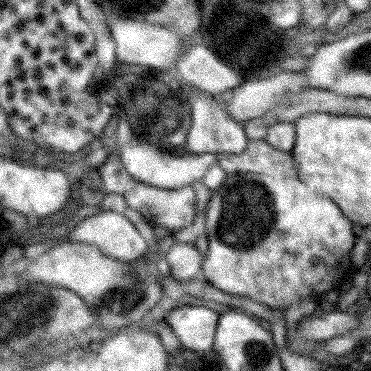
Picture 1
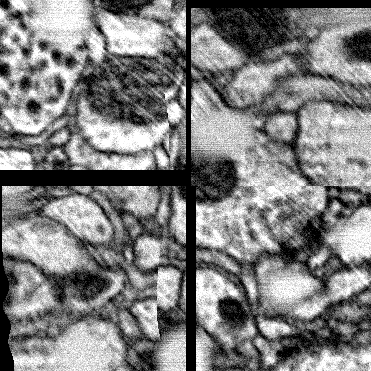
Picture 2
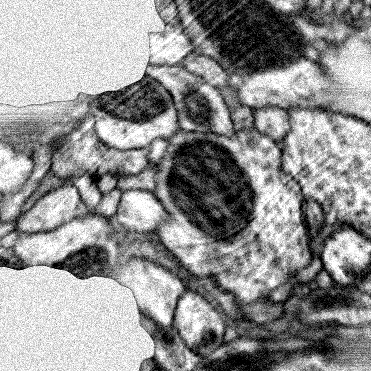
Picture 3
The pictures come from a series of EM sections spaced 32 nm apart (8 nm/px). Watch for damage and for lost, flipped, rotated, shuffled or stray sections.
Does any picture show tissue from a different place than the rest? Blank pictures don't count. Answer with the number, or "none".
none

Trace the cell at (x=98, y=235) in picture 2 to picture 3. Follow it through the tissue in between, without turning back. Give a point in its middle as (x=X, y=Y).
(x=54, y=210)

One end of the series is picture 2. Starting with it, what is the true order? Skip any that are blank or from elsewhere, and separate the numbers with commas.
2, 1, 3

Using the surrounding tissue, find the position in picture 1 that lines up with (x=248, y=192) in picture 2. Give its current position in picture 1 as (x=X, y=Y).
(x=282, y=234)

